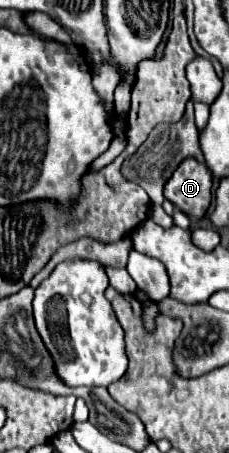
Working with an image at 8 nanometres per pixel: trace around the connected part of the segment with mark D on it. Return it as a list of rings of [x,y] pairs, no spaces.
[[[185,158],[165,184],[165,198],[193,218],[203,218],[211,204],[211,172],[195,158]]]

